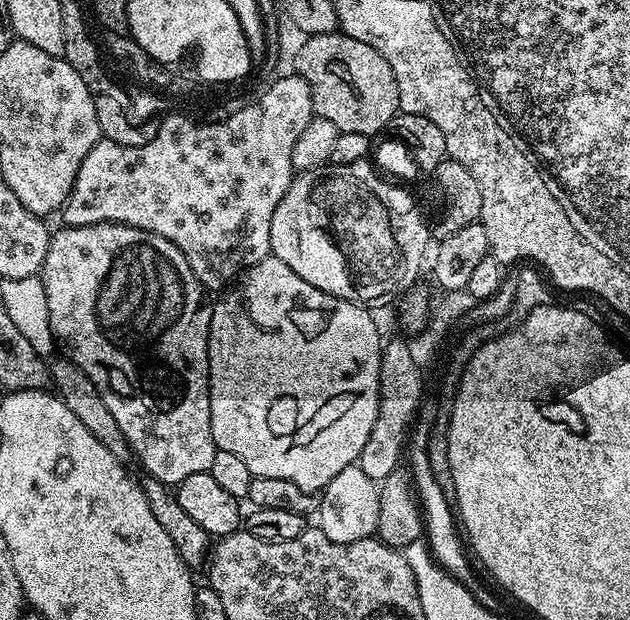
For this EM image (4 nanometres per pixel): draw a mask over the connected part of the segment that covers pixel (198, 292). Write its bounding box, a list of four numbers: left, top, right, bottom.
[42,222,216,488]

